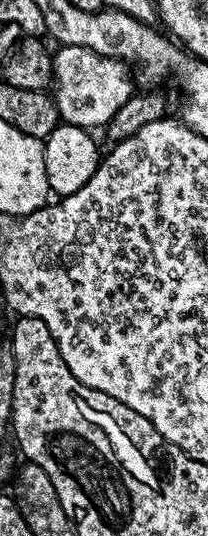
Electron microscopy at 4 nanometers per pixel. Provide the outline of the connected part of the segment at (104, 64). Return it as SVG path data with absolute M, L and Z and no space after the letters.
M59 45L53 53L51 75L53 96L60 118L66 124L88 131L106 126L119 108L133 95L131 73L126 64L115 57L102 57L85 47Z

